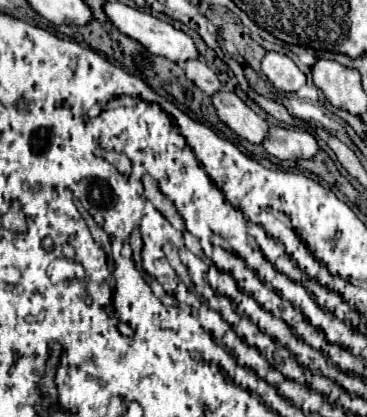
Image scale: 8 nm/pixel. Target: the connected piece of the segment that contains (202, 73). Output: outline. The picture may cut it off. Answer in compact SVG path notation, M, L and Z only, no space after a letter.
M188 61L186 63L186 75L190 81L194 81L206 95L214 95L218 91L222 91L222 83L216 77L216 73L204 63L204 61Z

